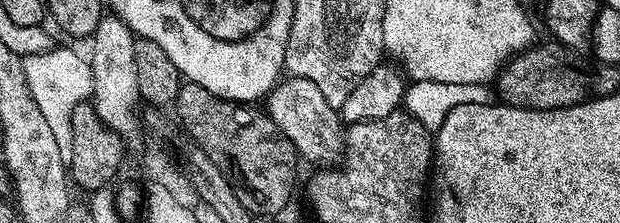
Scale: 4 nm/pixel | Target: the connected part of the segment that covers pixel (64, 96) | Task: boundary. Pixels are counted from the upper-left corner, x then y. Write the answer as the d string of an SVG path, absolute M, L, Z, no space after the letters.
M55 46L51 52L25 57L22 65L24 78L28 78L28 90L32 90L32 98L36 98L36 106L40 106L40 114L44 114L51 128L56 146L60 146L60 158L68 162L72 158L72 110L87 103L94 90L90 61L70 48Z

